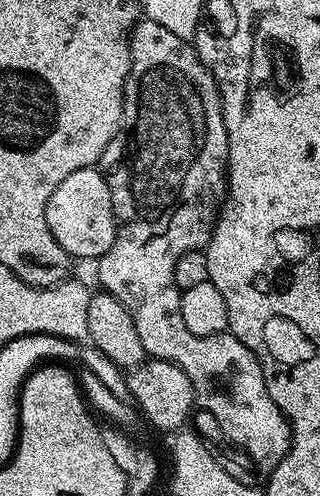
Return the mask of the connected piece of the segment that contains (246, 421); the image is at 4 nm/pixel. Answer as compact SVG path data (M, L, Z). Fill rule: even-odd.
M146 18L140 19L135 27L131 29L131 65L127 81L123 87L123 117L119 123L117 134L105 146L103 157L99 159L98 167L107 180L107 185L113 198L113 210L115 211L115 241L109 250L100 256L97 261L99 267L99 280L102 291L108 292L125 310L129 310L129 318L133 318L133 326L137 326L137 338L141 338L141 346L148 357L157 360L168 360L173 362L193 382L196 401L215 419L217 427L223 431L223 436L227 440L232 440L257 467L263 471L263 474L270 474L285 458L285 454L291 449L291 425L283 417L283 412L271 398L269 390L265 390L265 374L261 370L261 362L236 336L232 336L230 331L222 332L216 336L198 336L189 334L185 330L185 322L181 318L181 302L179 297L181 289L175 285L173 270L177 266L177 258L186 252L197 252L206 249L207 243L211 241L211 231L215 228L215 219L219 216L219 209L223 207L224 200L227 199L227 131L223 121L223 103L219 97L219 87L216 86L215 80L211 77L206 66L199 60L199 55L195 53L194 47L188 41L177 38L173 30L165 30L165 26L157 26L157 22Z

